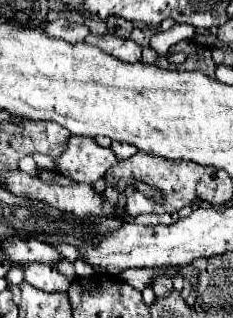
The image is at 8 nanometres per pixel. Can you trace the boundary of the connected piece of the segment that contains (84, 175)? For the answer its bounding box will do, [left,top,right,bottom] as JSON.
[56,135,118,185]

